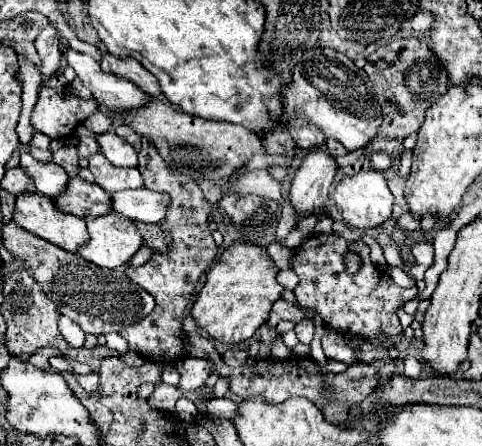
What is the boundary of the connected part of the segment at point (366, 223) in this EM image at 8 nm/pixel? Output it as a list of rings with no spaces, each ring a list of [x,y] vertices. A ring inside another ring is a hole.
[[[362,170],[354,176],[344,176],[334,190],[334,198],[336,198],[336,208],[340,210],[342,220],[358,230],[376,228],[376,226],[384,224],[392,214],[394,196],[392,196],[382,172],[376,172],[376,170]]]

